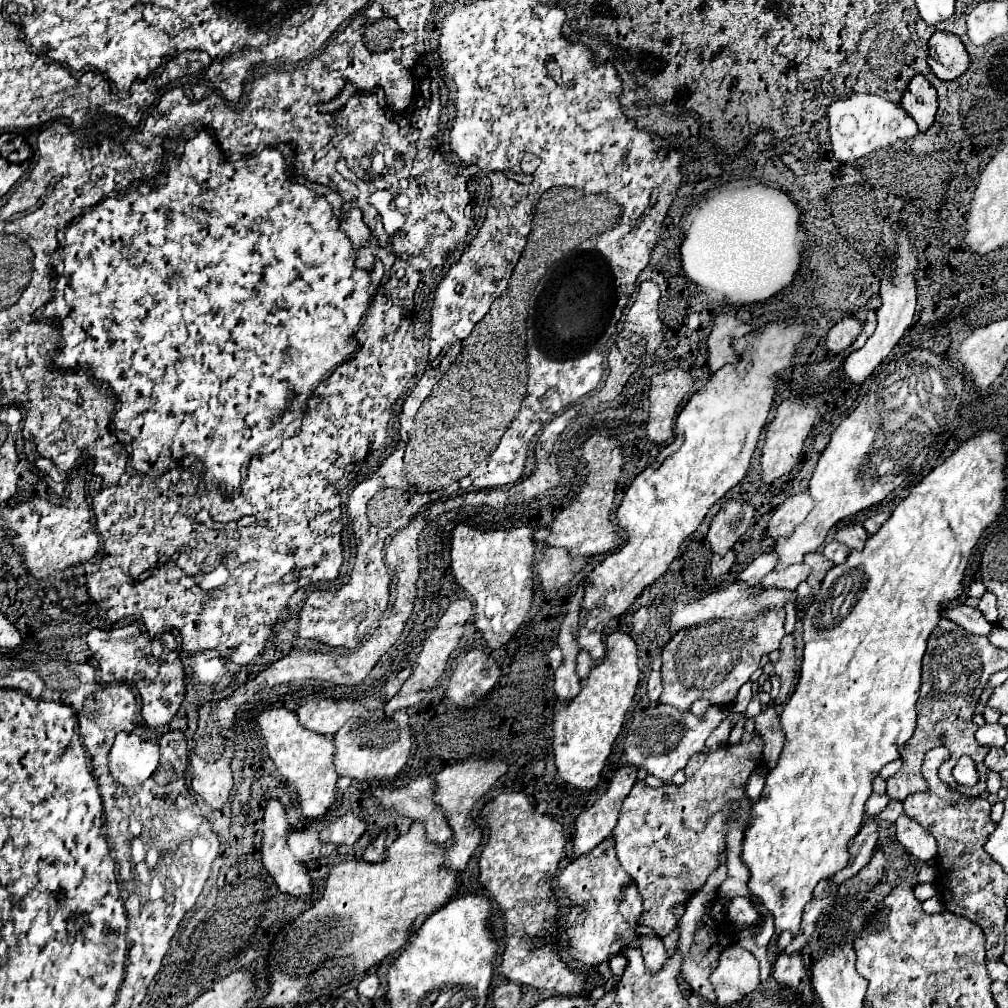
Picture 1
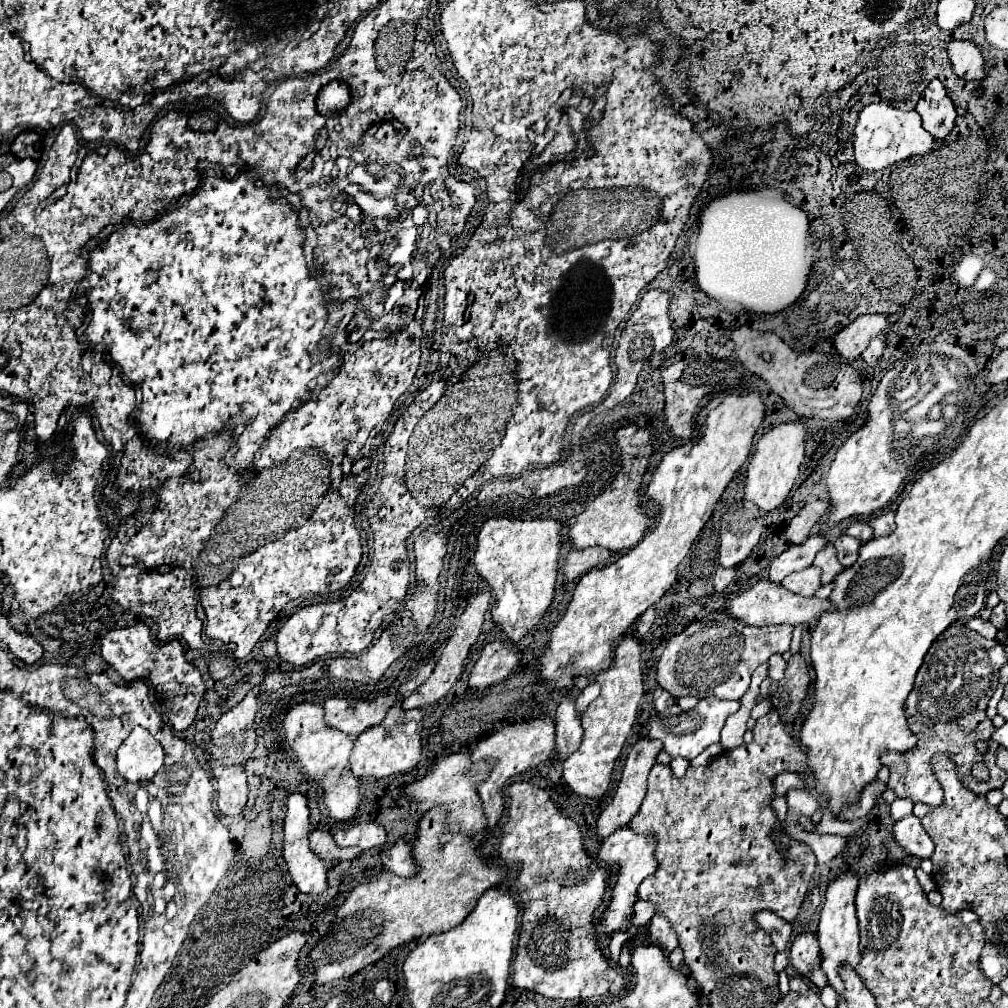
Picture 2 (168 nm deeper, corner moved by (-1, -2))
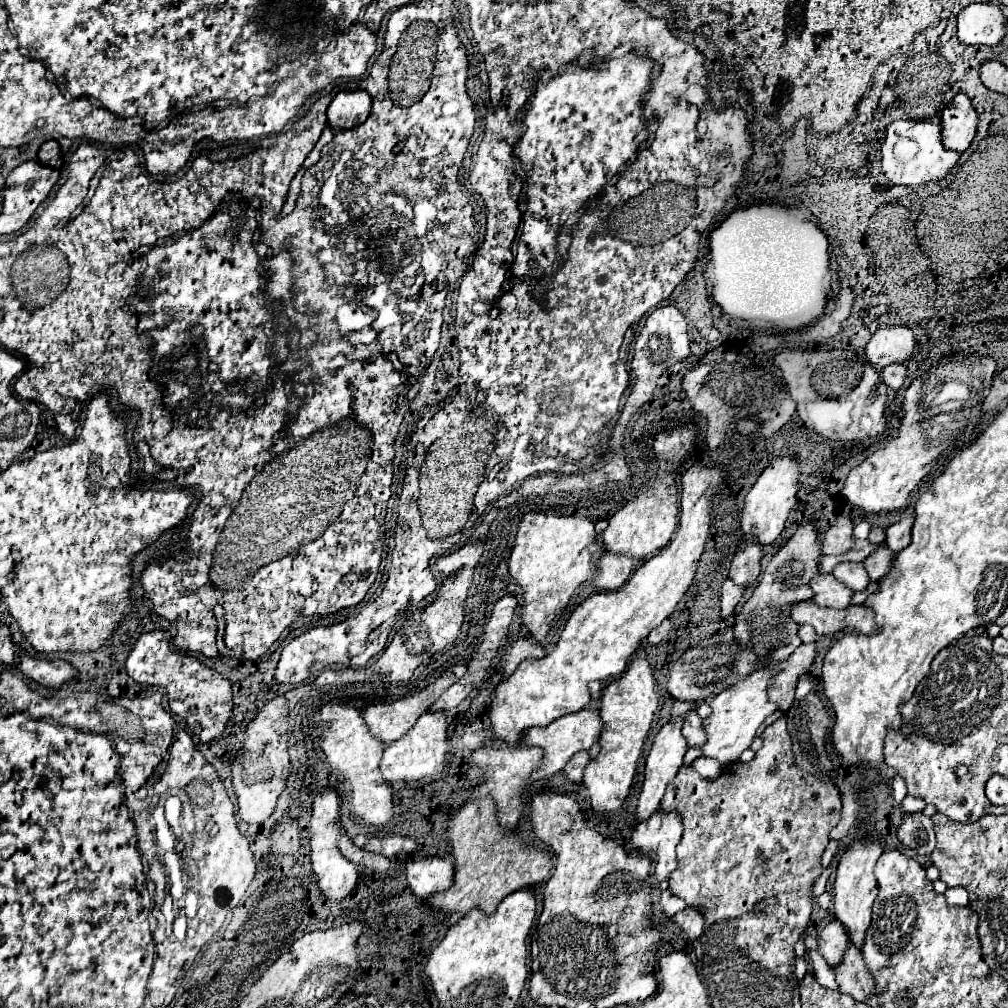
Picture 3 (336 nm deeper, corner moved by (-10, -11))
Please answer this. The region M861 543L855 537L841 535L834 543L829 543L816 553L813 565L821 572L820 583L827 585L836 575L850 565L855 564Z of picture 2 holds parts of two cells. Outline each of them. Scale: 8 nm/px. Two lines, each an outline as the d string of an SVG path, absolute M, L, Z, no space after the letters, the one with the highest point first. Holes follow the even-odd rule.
M844 534L834 541L833 544L839 564L843 565L843 568L855 564L861 547L858 539Z
M829 543L824 549L816 553L813 565L821 572L820 583L827 585L835 580L836 575L843 571L843 565L839 564L836 556L834 544Z

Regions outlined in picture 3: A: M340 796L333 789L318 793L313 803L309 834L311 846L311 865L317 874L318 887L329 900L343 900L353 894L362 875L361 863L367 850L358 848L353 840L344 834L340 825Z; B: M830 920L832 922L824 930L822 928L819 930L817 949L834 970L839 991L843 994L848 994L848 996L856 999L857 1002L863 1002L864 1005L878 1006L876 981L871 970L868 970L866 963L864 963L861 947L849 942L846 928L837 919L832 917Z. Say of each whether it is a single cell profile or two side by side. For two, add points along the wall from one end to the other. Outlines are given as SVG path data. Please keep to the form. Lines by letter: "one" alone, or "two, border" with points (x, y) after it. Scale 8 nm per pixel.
A: two, border (343, 833), (338, 841), (341, 853), (360, 866)
B: two, border (851, 943), (843, 951), (839, 962), (833, 969)

